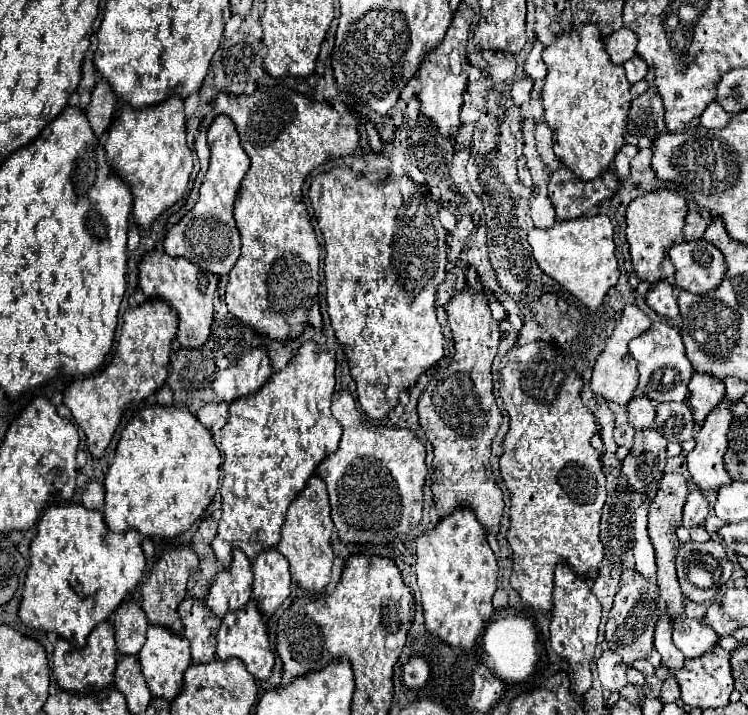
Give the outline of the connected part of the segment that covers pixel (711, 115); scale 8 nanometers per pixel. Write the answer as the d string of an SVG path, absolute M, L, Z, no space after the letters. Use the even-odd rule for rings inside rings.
M713 101L701 115L701 125L705 129L723 129L729 123L729 119L731 119L731 115L723 113L723 109L719 109L719 105L715 105L715 101Z

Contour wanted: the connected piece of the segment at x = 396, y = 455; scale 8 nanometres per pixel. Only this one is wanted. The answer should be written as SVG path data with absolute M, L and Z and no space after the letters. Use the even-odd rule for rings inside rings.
M339 391L333 399L331 412L343 425L343 437L335 453L327 455L319 467L317 475L325 481L331 499L331 517L337 527L339 539L343 543L357 543L363 547L391 545L393 541L403 541L403 547L413 547L413 529L419 527L423 511L423 485L425 485L425 445L417 439L411 429L395 429L365 421L367 417L357 409L355 399L347 391Z

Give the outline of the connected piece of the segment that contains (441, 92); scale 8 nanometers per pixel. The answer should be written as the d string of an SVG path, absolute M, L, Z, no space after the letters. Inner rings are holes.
M465 3L459 5L459 9L453 13L451 25L443 37L443 41L427 53L419 67L419 81L423 85L419 99L421 99L421 111L439 127L441 135L457 135L459 129L459 109L463 105L463 93L467 87L467 75L455 75L455 73L466 73L468 65L467 59L467 37L469 37L469 25L473 19L473 9L467 7Z

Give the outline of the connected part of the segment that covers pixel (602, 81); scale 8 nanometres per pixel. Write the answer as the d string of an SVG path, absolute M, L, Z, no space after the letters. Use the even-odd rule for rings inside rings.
M595 23L581 25L579 29L563 31L557 35L555 43L543 51L543 59L547 63L547 79L545 89L541 93L543 109L545 109L545 123L555 135L555 155L561 155L561 161L573 169L573 173L583 179L591 181L597 177L599 171L607 169L615 153L625 145L623 133L625 133L625 119L631 105L631 93L629 83L625 79L625 71L621 65L615 65L601 41L599 27Z

